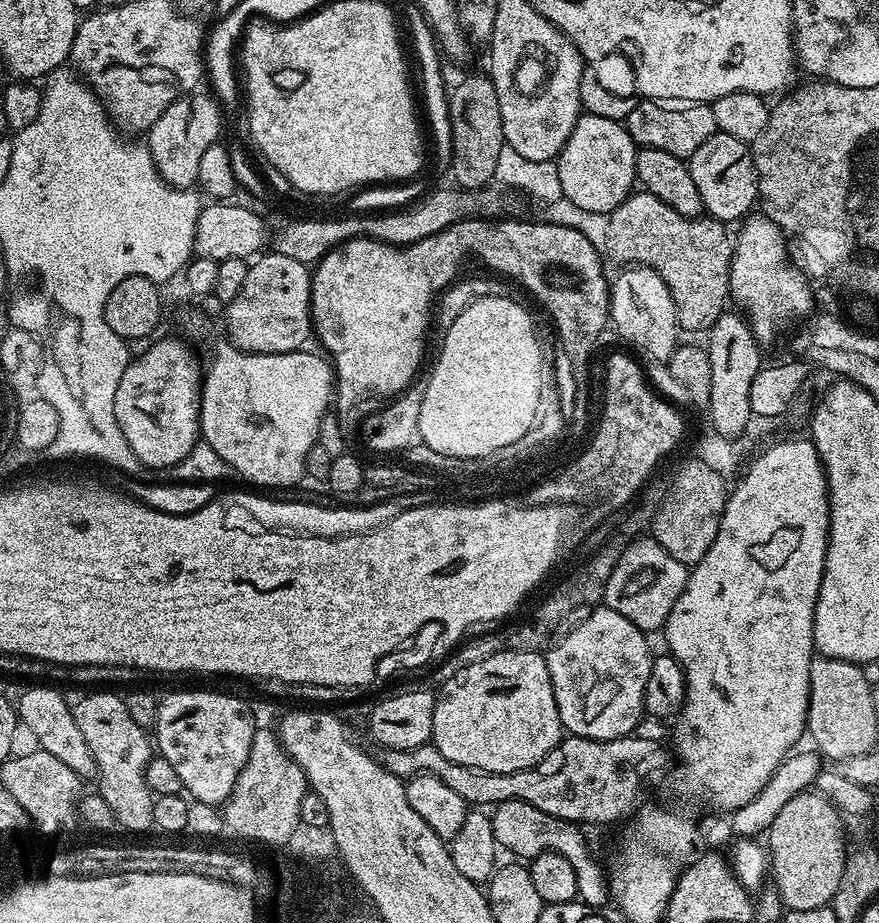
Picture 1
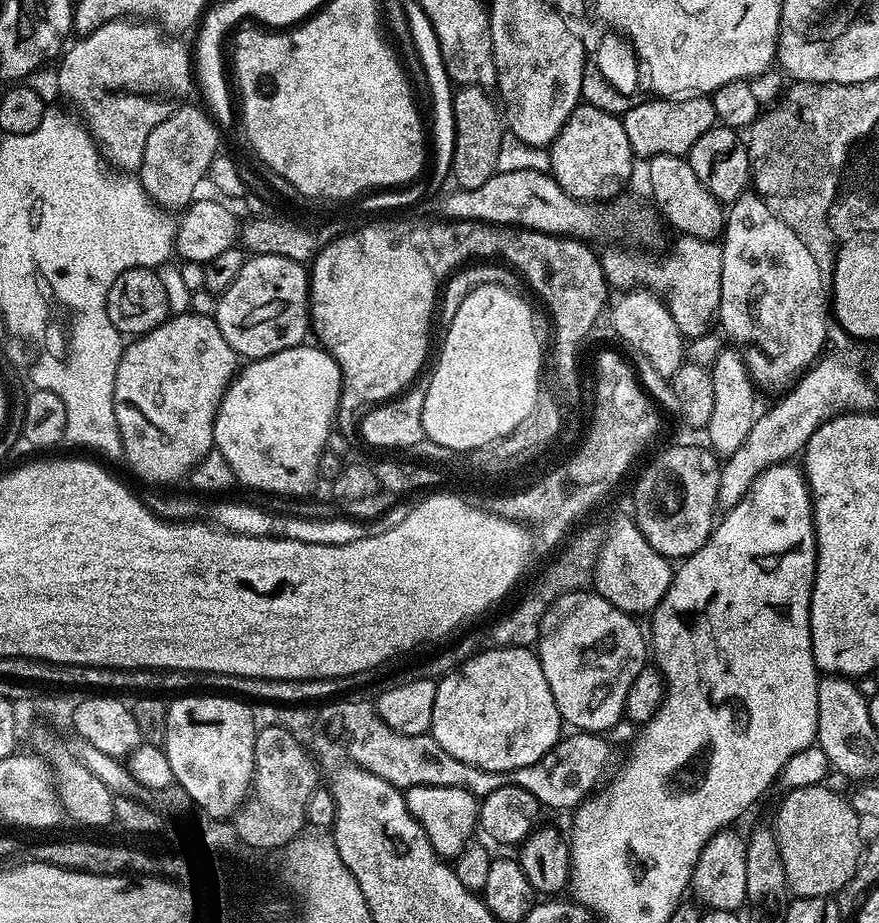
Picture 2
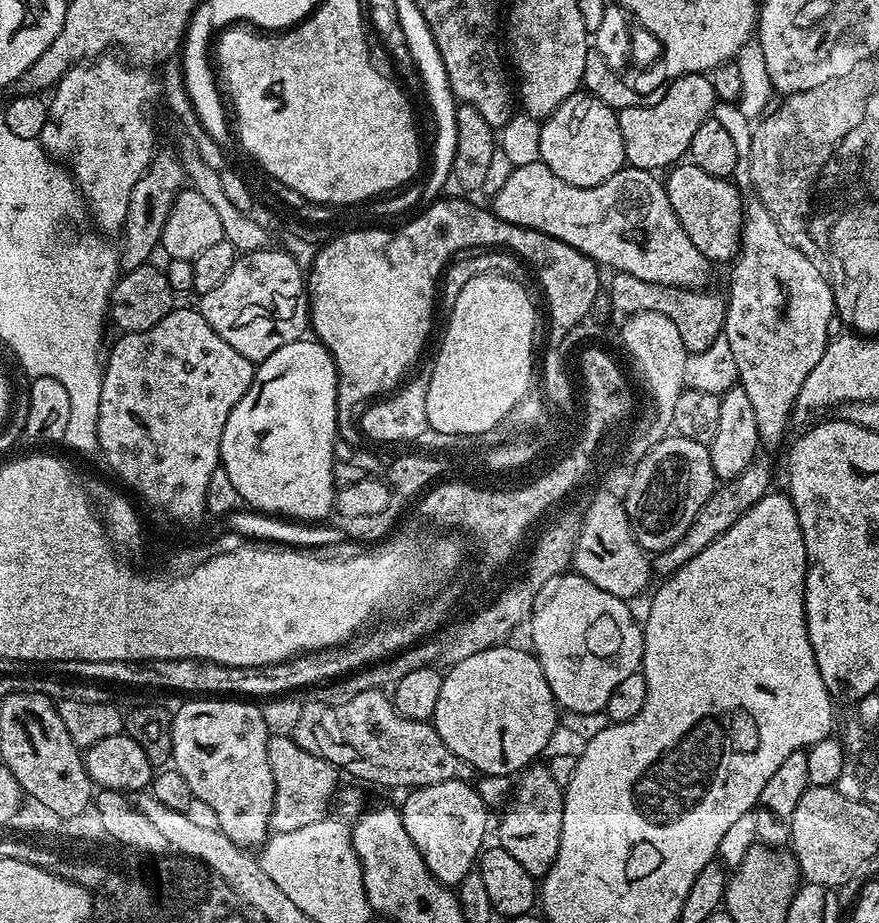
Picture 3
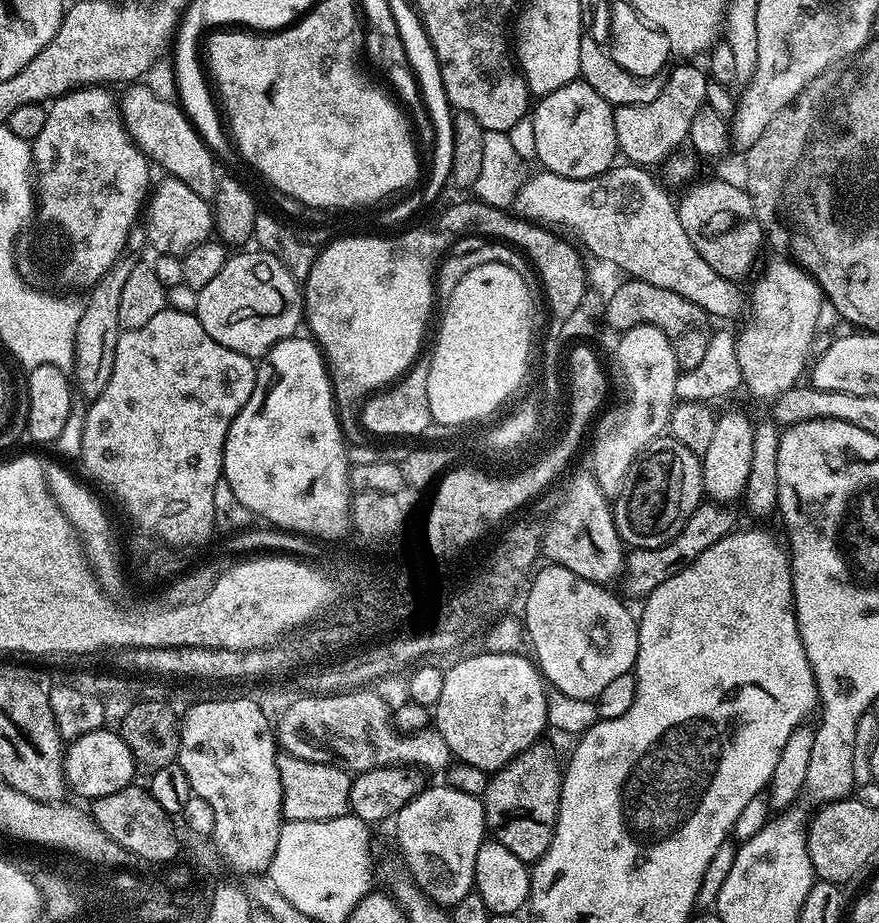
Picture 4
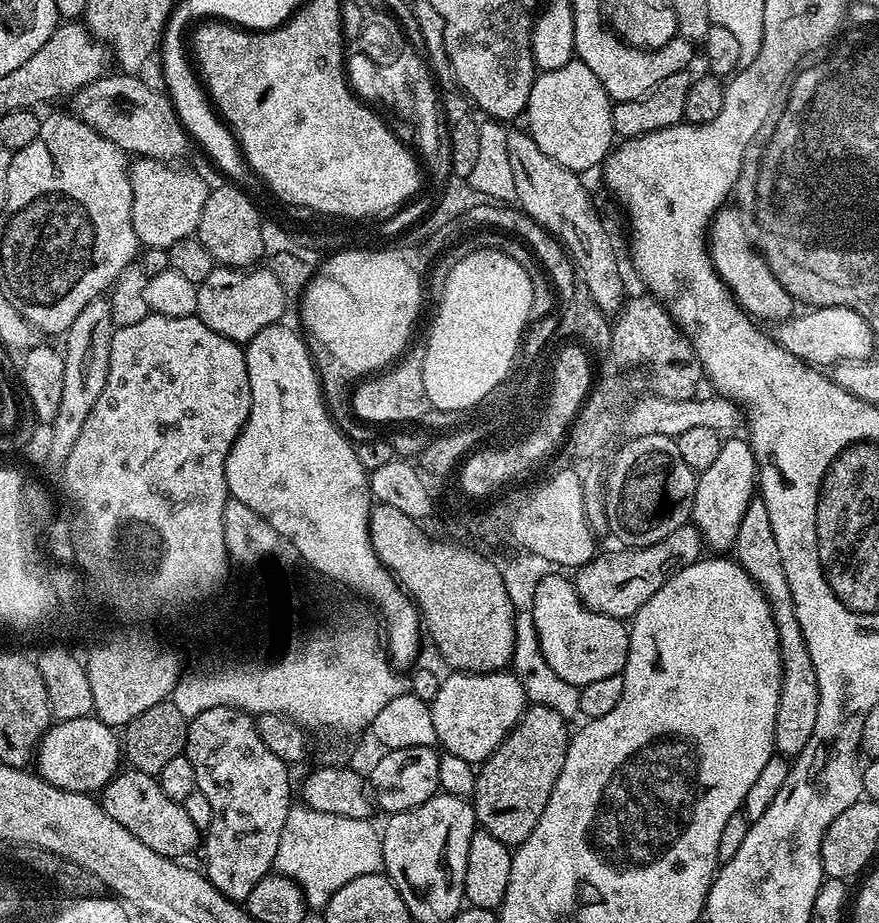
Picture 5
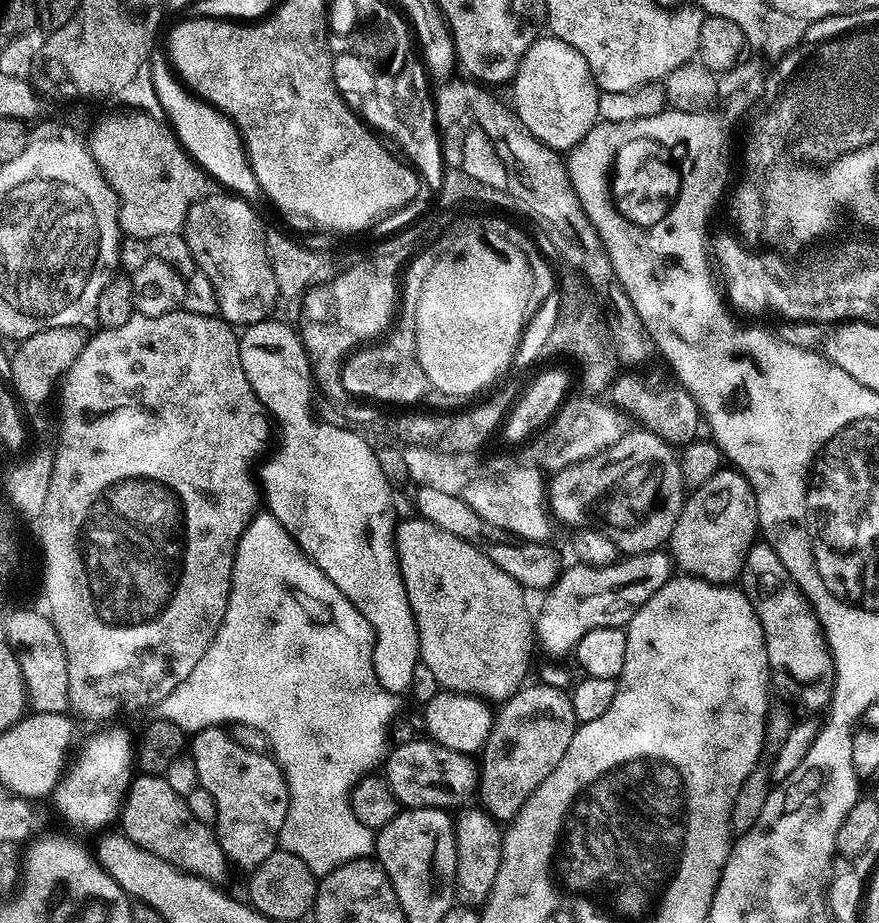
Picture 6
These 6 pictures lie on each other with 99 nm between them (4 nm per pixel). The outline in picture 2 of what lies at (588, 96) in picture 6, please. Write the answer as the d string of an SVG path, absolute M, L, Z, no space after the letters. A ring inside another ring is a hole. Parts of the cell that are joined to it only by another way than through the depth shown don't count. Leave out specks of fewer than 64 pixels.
M583 102L577 104L576 109L570 114L570 118L566 118L562 130L550 145L550 153L550 175L556 179L558 186L562 186L562 190L566 190L566 194L570 194L575 200L611 201L613 198L619 197L616 195L623 190L624 183L632 176L634 157L630 146L630 138L626 138L623 119L619 116L606 114L606 110L598 110L594 106Z

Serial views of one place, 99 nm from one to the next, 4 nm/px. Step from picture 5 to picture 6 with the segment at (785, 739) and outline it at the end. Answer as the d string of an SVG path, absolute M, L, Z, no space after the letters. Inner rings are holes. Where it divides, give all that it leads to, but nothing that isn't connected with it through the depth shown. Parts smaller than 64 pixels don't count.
M752 542L744 555L744 561L740 566L738 587L746 594L750 606L754 606L754 614L758 614L758 622L762 626L762 634L766 642L766 658L768 659L768 671L770 684L780 696L793 700L805 708L805 713L816 714L827 709L829 700L832 699L832 656L828 653L828 644L824 641L824 635L820 624L816 621L816 615L809 607L807 600L800 592L799 586L790 578L786 566L782 566L782 558L767 542Z

